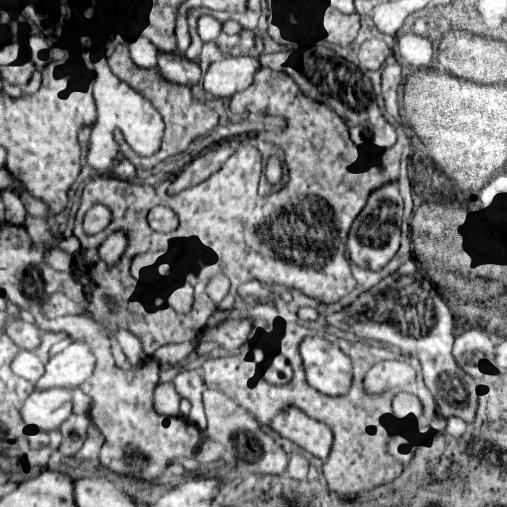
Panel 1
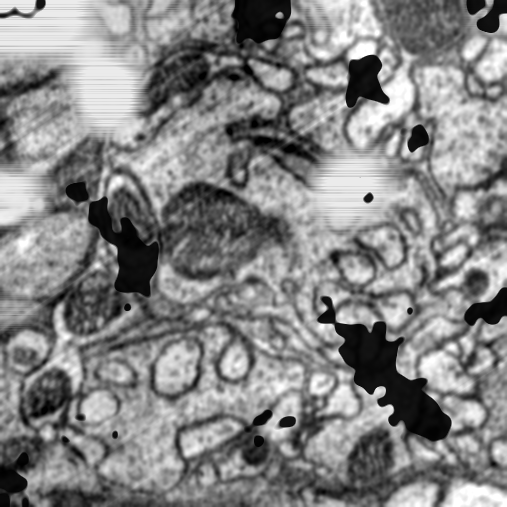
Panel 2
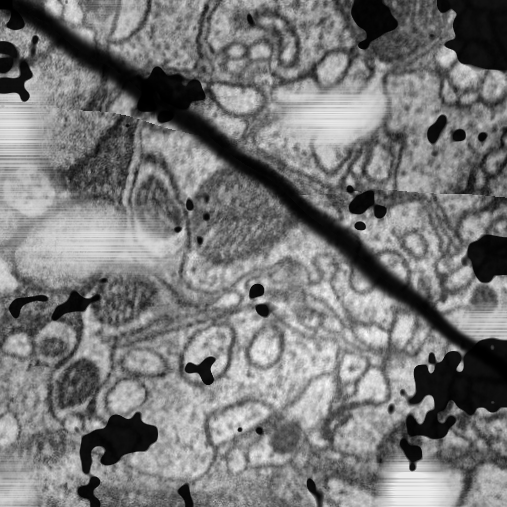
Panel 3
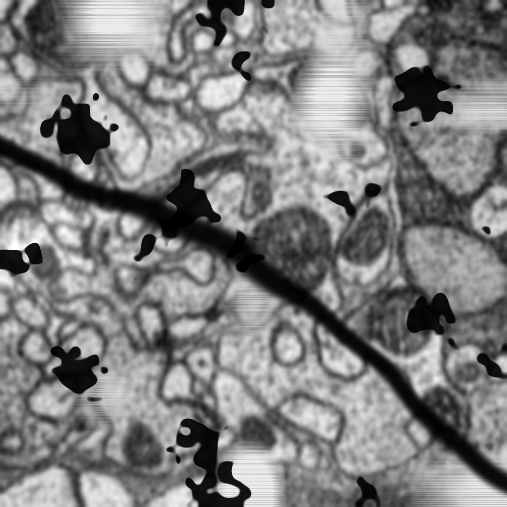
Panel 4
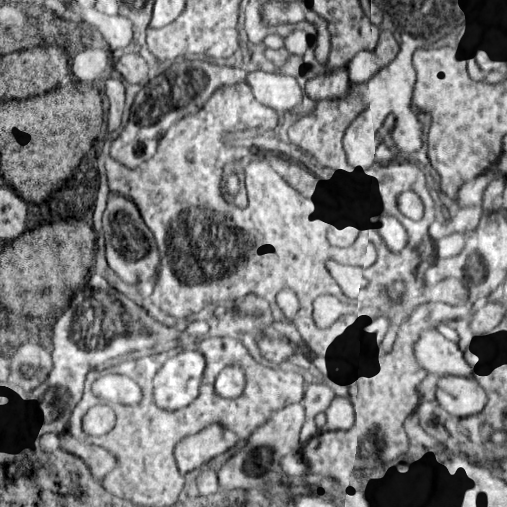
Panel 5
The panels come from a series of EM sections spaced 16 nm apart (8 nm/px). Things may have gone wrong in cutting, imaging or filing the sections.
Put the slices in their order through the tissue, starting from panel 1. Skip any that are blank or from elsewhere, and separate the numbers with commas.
1, 5, 4, 3, 2

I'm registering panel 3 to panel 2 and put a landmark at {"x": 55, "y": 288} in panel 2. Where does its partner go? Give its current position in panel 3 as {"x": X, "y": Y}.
{"x": 82, "y": 278}

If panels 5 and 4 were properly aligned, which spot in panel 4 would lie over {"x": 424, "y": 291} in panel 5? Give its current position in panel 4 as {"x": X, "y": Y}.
{"x": 98, "y": 282}

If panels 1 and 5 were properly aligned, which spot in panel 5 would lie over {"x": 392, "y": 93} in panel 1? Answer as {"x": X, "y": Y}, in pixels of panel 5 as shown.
{"x": 113, "y": 107}

